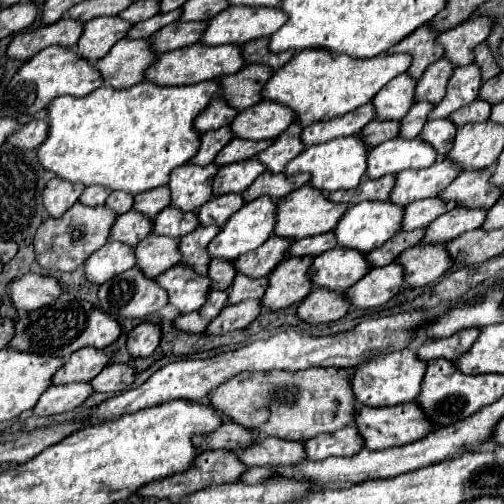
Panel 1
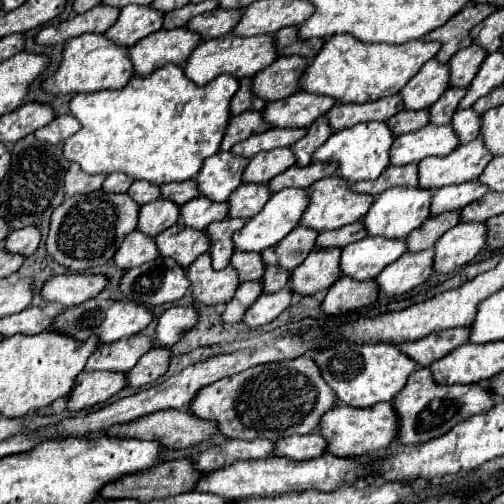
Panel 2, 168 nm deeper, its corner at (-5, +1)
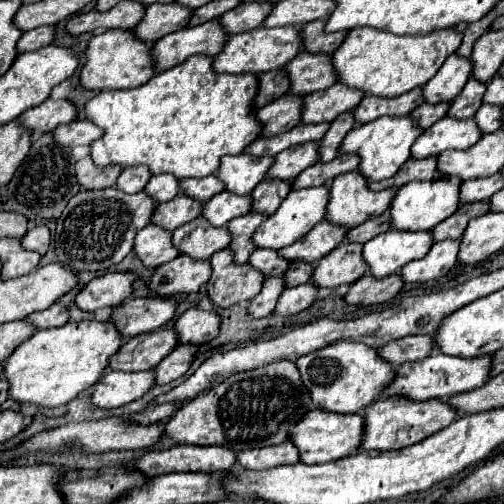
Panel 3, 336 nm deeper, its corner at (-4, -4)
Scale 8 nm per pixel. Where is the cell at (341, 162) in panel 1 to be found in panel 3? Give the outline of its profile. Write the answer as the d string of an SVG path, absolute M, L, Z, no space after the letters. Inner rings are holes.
M383 116L381 120L373 120L373 124L355 126L343 140L341 152L353 152L361 156L359 170L367 180L383 180L391 178L411 156L413 142L421 136L423 128L411 116Z

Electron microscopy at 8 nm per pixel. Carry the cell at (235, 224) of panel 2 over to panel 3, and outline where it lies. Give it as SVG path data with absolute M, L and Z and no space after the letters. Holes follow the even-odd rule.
M249 212L241 218L235 218L233 222L229 222L229 230L231 230L231 248L235 252L235 260L239 264L245 264L251 256L253 250L257 250L255 242L253 242L253 232L259 228L259 224L267 218L267 214L261 212Z

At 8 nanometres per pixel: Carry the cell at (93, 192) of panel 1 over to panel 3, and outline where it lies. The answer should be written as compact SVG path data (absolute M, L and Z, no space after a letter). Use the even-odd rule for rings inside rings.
M133 166L133 168L125 168L117 180L117 188L121 192L127 192L127 194L135 194L135 192L141 192L145 188L145 184L149 182L151 178L151 172L149 168L145 166Z

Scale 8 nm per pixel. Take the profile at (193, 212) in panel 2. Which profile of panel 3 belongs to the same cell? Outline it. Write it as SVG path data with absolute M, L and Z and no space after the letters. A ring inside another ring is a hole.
M229 190L219 192L203 204L203 216L213 224L213 226L225 226L229 220L247 214L251 208L251 196L237 196Z

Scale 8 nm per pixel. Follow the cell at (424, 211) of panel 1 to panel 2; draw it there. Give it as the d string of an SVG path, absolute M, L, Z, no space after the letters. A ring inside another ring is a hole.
M468 181L460 185L450 185L450 187L440 187L432 193L430 201L430 217L440 215L444 211L458 211L466 207L468 203L480 199L488 187L480 185L478 181Z

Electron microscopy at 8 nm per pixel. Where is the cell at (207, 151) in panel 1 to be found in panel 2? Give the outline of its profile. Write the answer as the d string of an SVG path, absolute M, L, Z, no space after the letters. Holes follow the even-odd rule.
M246 111L238 117L232 117L228 127L226 127L226 133L224 133L224 139L220 143L220 151L230 151L232 145L248 139L250 135L256 135L256 133L262 133L262 131L268 131L270 127L262 121L262 115L260 111Z

